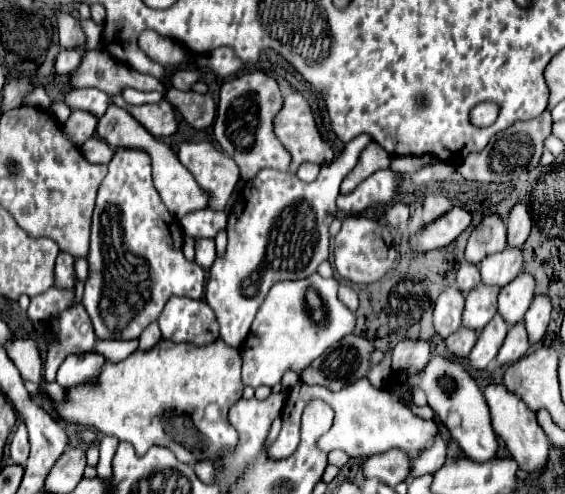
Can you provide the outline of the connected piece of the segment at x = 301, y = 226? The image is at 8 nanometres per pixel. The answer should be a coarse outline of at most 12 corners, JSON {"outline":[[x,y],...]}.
{"outline":[[263,169],[237,195],[205,301],[239,347],[271,285],[327,261],[339,185]]}

